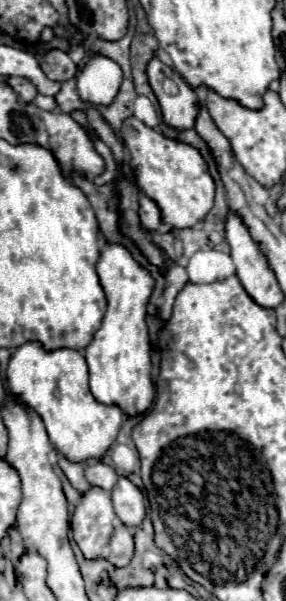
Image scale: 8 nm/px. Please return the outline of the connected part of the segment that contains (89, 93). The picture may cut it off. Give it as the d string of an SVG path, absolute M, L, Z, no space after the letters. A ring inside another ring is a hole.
M96 55L96 59L88 59L82 73L76 77L78 93L84 101L92 105L112 103L116 91L120 89L122 71L112 63L112 59L104 59Z

